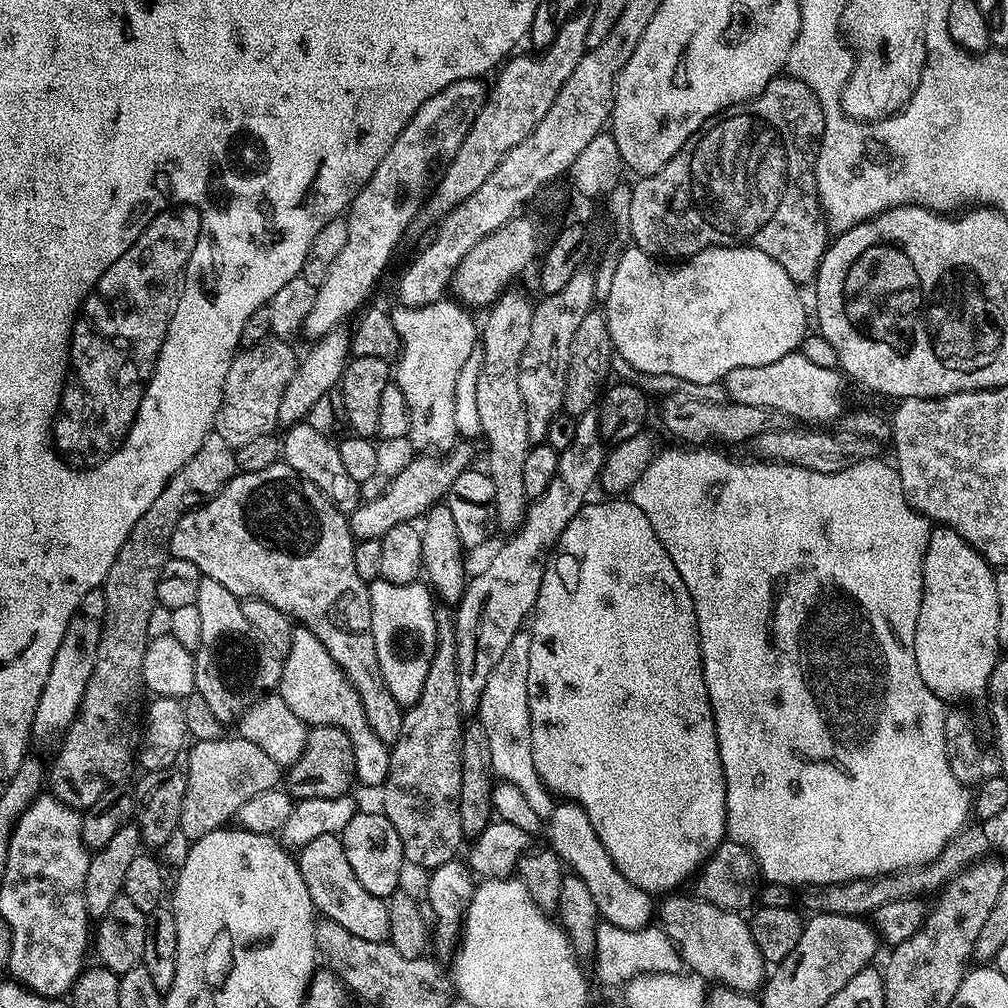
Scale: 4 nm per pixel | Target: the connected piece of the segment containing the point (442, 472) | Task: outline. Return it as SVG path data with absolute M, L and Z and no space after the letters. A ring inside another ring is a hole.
M460 442L452 451L444 455L416 454L416 457L388 481L386 490L378 494L378 498L357 503L353 512L347 513L348 525L356 540L380 540L394 526L416 522L429 508L443 501L451 490L451 484L473 462L472 448L468 442Z

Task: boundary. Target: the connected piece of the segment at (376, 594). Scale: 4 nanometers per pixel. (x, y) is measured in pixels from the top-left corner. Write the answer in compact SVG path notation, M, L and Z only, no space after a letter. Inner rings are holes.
M386 579L369 583L370 626L374 634L374 654L378 654L378 670L386 682L386 690L394 694L394 702L407 706L418 702L430 658L436 649L436 609L433 593L424 582L395 584Z

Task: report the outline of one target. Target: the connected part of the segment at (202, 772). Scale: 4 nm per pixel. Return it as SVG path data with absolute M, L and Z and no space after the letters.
M239 734L230 736L219 740L197 740L186 757L186 798L182 798L178 830L190 841L201 840L206 834L225 827L250 798L281 783L281 765L276 764L266 750L254 746L254 742Z

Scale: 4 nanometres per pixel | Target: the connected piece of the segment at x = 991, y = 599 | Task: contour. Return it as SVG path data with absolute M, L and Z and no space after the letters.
M936 526L928 533L928 545L924 555L924 593L922 594L922 606L918 610L918 622L916 623L916 633L914 634L914 658L918 662L918 674L922 674L922 682L930 686L930 690L935 696L940 697L945 702L964 702L960 700L976 700L985 695L988 691L988 679L994 670L996 661L1001 655L1002 647L998 640L998 595L995 589L995 576L993 565L989 564L984 556L966 538L962 538L953 528Z

